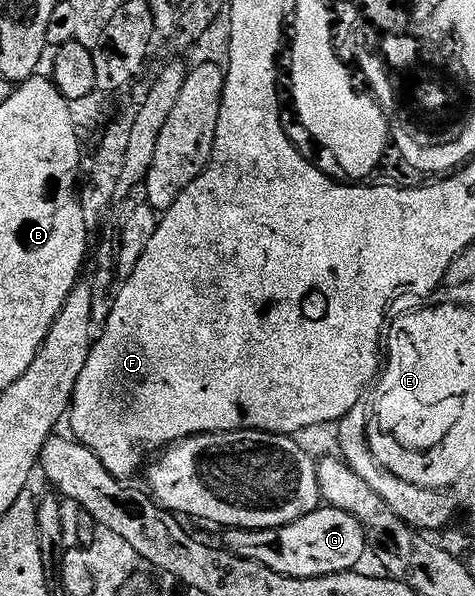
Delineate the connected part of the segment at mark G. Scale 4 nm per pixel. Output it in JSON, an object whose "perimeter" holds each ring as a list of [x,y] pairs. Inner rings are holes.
{"perimeter":[[[327,505],[317,507],[314,513],[302,517],[285,527],[271,527],[261,531],[246,531],[243,529],[228,529],[223,532],[223,546],[241,559],[251,559],[261,563],[263,567],[274,569],[274,573],[289,575],[295,579],[313,579],[323,575],[337,575],[343,571],[351,571],[359,568],[360,558],[364,550],[369,550],[370,544],[367,535],[364,534],[364,527],[350,513],[342,509],[334,509]]]}

